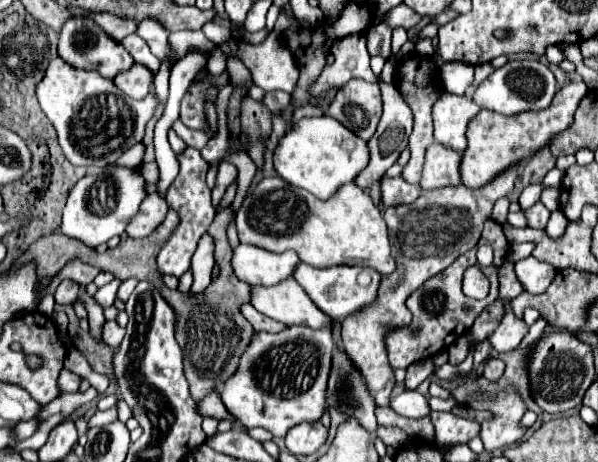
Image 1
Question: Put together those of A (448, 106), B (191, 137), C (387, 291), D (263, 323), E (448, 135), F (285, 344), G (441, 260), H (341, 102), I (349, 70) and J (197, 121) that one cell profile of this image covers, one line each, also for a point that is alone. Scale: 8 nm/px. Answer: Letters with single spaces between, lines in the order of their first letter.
A E
B
C G
D
F
H
I
J

